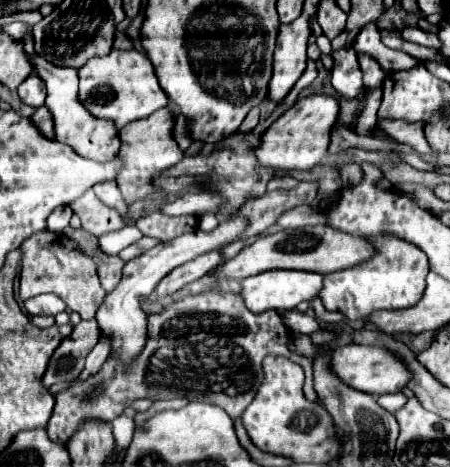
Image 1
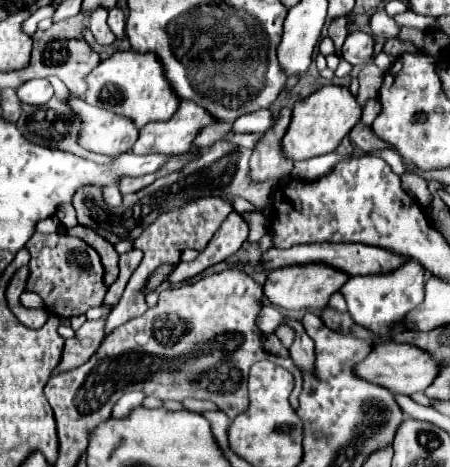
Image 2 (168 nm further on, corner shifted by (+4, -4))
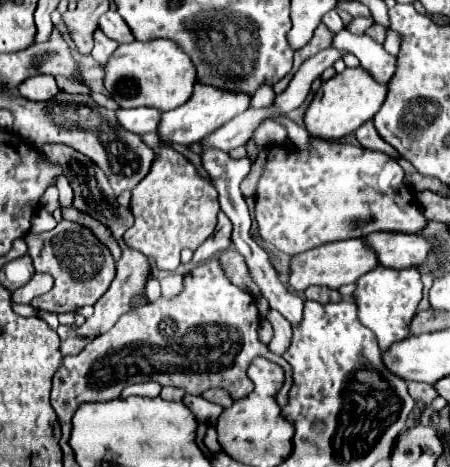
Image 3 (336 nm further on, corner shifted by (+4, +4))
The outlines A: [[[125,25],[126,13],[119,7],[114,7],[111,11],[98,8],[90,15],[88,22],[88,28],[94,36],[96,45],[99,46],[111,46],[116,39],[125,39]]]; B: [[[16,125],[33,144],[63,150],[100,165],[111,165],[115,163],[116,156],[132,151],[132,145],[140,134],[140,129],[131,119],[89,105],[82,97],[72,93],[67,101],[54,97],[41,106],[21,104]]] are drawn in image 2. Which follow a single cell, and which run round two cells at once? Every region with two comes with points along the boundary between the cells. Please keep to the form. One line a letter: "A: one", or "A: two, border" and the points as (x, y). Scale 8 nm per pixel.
A: two, border (108, 11), (106, 24), (116, 38)
B: two, border (66, 101), (65, 103), (79, 117), (80, 124), (77, 142), (86, 149), (114, 157)

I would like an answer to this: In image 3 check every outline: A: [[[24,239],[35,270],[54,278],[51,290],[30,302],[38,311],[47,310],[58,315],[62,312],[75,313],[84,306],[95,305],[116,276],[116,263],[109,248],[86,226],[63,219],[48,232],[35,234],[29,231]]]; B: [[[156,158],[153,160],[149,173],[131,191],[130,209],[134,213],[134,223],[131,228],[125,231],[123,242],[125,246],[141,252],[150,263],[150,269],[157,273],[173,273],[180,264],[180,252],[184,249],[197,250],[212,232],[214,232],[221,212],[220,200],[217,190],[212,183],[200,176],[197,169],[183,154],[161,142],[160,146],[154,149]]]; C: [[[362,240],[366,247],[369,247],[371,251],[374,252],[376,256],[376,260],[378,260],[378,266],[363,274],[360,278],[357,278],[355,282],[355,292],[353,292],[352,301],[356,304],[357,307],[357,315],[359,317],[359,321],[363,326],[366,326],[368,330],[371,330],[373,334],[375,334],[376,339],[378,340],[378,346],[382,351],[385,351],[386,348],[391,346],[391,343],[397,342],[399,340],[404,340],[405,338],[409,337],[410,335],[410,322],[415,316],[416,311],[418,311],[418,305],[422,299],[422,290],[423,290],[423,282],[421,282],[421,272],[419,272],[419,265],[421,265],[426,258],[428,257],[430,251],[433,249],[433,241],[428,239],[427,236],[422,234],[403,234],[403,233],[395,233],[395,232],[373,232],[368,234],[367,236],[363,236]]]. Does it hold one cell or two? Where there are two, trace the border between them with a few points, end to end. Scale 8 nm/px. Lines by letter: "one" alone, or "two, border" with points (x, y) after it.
A: one
B: one
C: two, border (378, 265), (397, 269), (412, 265), (418, 266)

